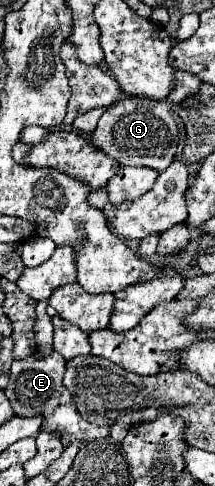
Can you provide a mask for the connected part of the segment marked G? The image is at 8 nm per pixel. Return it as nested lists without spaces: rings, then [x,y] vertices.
[[[127,97],[111,105],[99,119],[91,143],[117,159],[121,165],[147,165],[155,171],[165,171],[177,151],[179,129],[171,113],[171,101],[155,101],[147,97]]]

